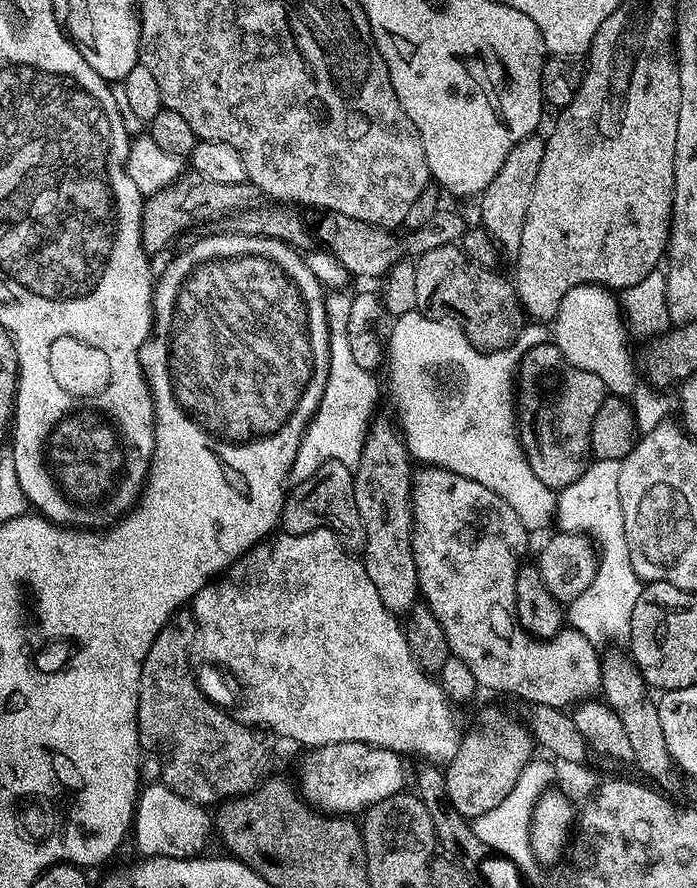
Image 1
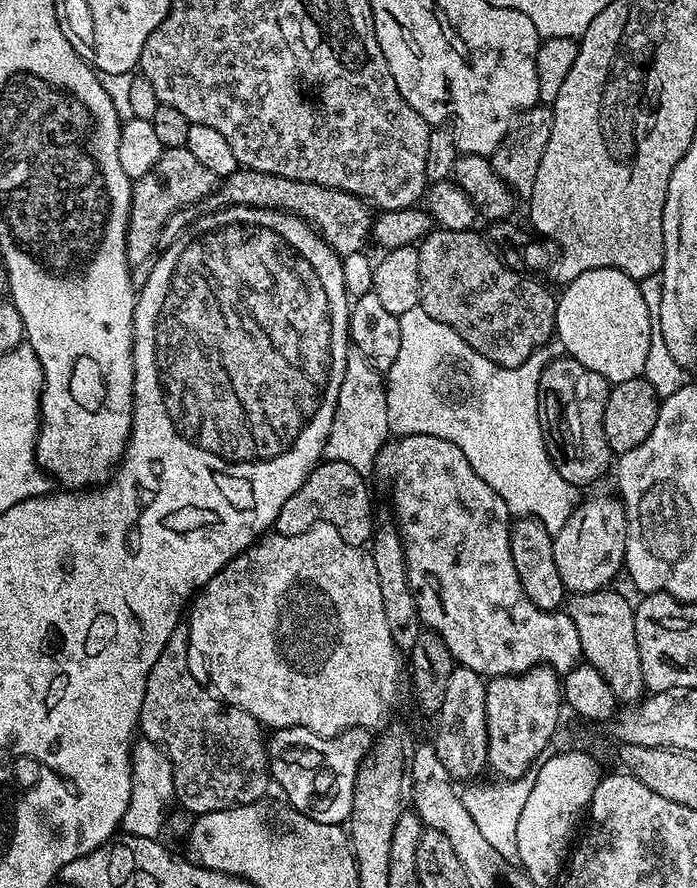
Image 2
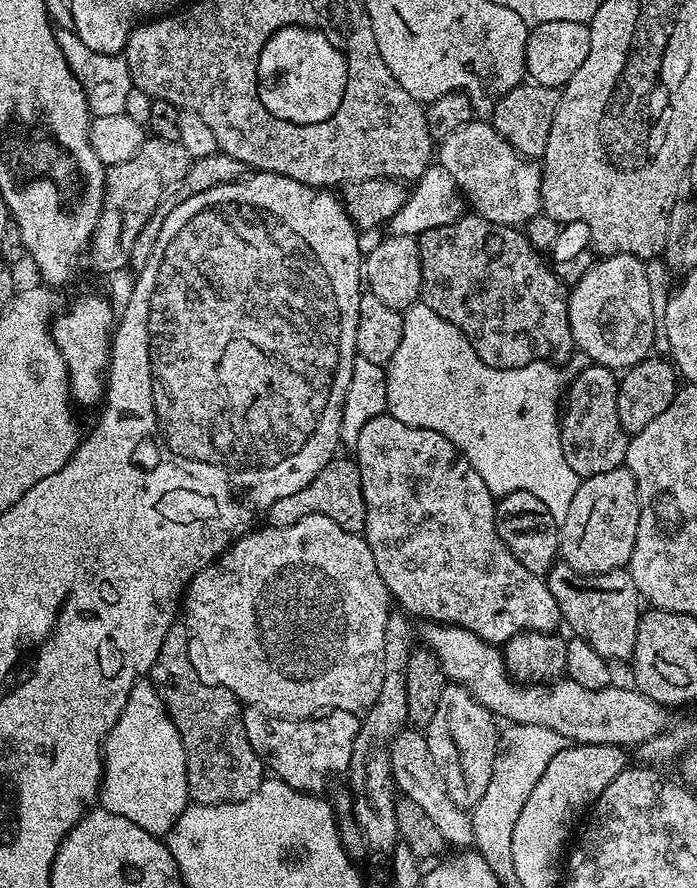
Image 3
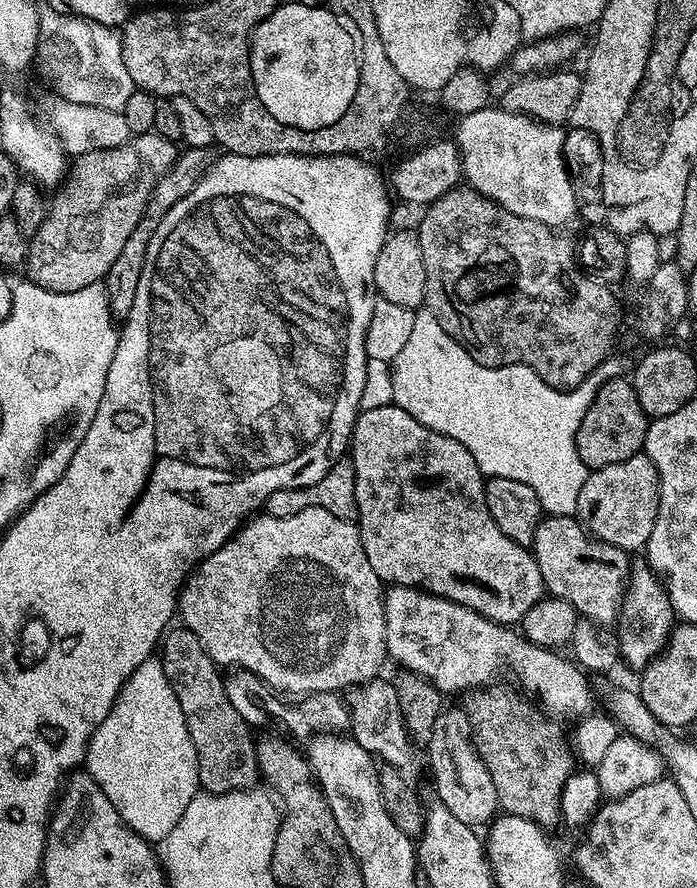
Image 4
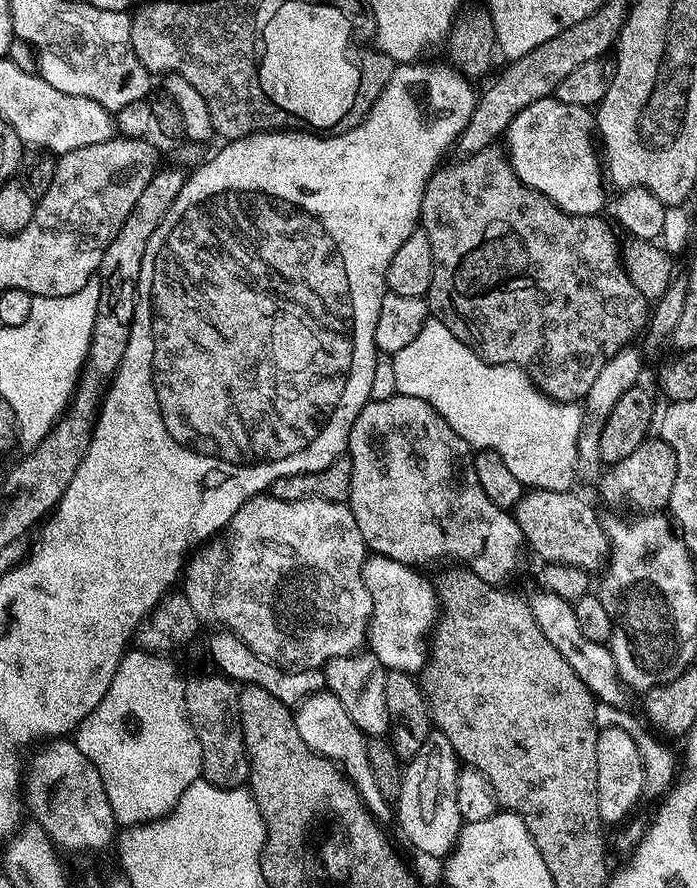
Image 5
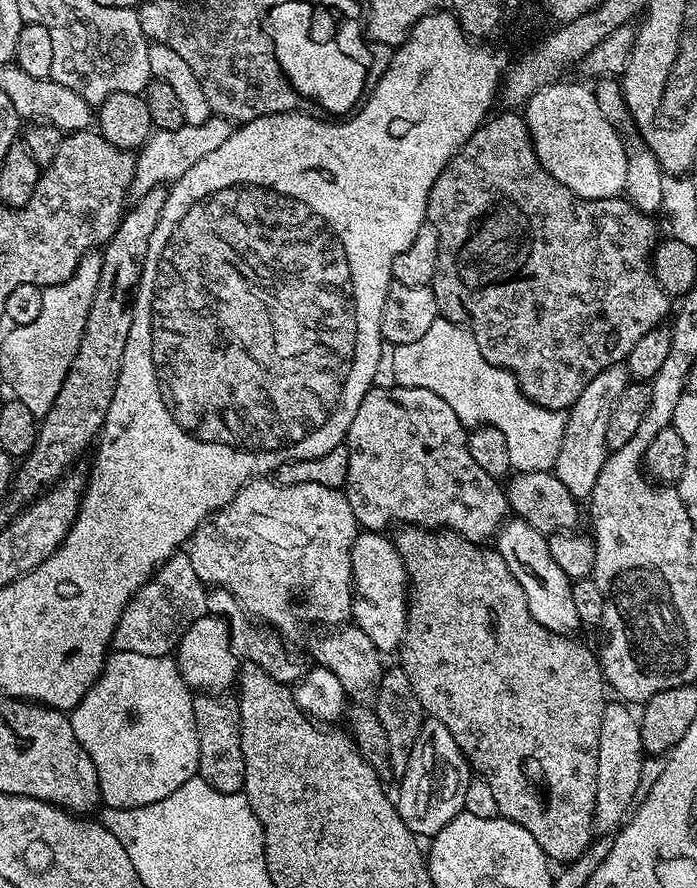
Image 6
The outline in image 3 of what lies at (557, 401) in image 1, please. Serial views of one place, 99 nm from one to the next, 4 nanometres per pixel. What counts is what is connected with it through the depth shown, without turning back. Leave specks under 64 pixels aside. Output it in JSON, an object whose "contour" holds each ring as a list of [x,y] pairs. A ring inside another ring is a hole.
{"contour":[[[589,363],[576,376],[576,381],[566,388],[568,409],[563,409],[560,437],[562,450],[566,454],[566,462],[570,462],[570,470],[581,478],[594,474],[606,474],[606,470],[621,467],[628,458],[629,433],[624,431],[618,416],[617,373],[601,364]]]}

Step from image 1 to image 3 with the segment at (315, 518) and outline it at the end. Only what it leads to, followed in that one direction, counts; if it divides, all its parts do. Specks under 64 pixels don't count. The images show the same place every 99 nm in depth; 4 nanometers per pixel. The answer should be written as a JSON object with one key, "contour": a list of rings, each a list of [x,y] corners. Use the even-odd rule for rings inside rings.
{"contour":[[[333,458],[310,483],[302,486],[302,490],[294,490],[294,494],[286,494],[286,498],[278,498],[278,502],[274,502],[274,506],[270,506],[266,513],[267,527],[294,526],[294,522],[310,514],[322,514],[338,522],[342,530],[357,534],[363,533],[366,522],[366,502],[362,498],[360,465],[352,458],[340,459]]]}

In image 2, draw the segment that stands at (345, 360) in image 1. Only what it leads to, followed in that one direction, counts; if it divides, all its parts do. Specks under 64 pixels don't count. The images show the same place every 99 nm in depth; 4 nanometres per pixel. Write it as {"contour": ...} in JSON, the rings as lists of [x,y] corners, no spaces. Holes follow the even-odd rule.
{"contour":[[[349,350],[346,354],[346,374],[342,378],[342,424],[344,420],[344,432],[340,432],[341,425],[334,423],[330,426],[330,434],[326,438],[326,446],[324,447],[324,460],[333,460],[334,462],[346,462],[350,466],[354,466],[354,470],[358,470],[362,474],[368,474],[376,467],[376,455],[380,452],[383,444],[388,443],[390,433],[388,431],[388,419],[386,418],[386,380],[381,373],[374,370],[374,366],[370,366],[370,362],[366,362],[366,358],[362,358],[362,354],[358,354],[355,350]]]}

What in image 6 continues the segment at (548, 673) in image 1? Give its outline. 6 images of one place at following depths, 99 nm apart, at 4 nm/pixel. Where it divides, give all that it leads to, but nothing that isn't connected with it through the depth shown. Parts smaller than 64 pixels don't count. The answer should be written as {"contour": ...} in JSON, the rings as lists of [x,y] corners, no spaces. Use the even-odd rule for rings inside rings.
{"contour":[[[373,386],[362,398],[346,437],[350,470],[346,495],[361,529],[383,533],[395,520],[408,526],[431,526],[458,532],[467,540],[488,542],[509,519],[508,498],[497,477],[486,474],[470,454],[468,432],[463,422],[438,394],[425,388],[378,388]]]}

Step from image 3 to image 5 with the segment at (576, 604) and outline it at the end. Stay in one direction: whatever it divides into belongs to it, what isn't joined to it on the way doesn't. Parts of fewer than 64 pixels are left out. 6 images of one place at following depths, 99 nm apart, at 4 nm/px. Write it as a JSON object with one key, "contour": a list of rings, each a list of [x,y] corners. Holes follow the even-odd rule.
{"contour":[[[541,488],[525,491],[523,498],[516,504],[514,515],[524,535],[525,545],[529,549],[533,548],[541,556],[541,561],[565,564],[588,574],[599,573],[610,555],[608,533],[605,525],[600,525],[595,510],[574,493],[572,490],[559,492]]]}

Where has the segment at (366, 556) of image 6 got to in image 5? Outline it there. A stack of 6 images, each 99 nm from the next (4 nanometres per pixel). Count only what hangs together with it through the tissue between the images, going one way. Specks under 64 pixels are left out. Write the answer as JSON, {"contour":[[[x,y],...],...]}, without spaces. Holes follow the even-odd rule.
{"contour":[[[369,555],[364,562],[364,581],[366,590],[370,590],[372,599],[372,622],[368,625],[367,643],[370,652],[378,658],[378,662],[387,670],[394,672],[423,673],[430,657],[430,637],[438,624],[442,612],[442,601],[435,583],[424,577],[423,571],[411,568],[409,564],[394,562],[385,556]]]}

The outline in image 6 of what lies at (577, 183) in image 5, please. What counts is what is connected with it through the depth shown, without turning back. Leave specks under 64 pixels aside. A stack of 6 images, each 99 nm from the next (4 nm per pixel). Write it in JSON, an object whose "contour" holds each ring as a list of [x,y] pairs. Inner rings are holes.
{"contour":[[[557,82],[539,88],[522,115],[532,135],[540,167],[581,200],[605,200],[625,191],[628,148],[620,141],[617,125],[604,114],[595,91],[584,84]]]}

